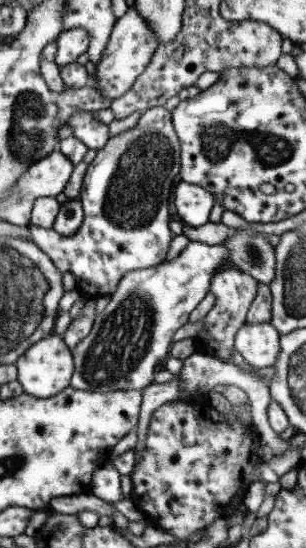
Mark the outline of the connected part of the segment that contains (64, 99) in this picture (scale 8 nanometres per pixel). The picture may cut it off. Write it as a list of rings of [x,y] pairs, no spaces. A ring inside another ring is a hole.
[[[66,86],[63,92],[52,91],[52,94],[58,108],[57,110],[59,110],[57,120],[59,120],[62,125],[65,124],[75,112],[83,112],[83,110],[85,110],[85,112],[98,112],[99,110],[110,108],[110,104],[112,103],[111,99],[100,97],[100,94],[93,86],[83,88]]]

